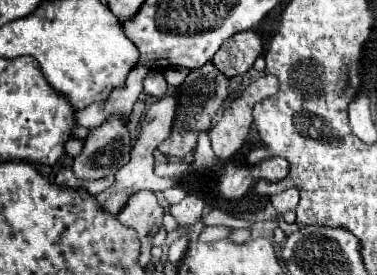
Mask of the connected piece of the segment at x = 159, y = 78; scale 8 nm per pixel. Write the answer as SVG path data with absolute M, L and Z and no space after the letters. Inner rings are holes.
M156 73L156 75L146 77L146 81L144 81L144 91L146 91L150 97L162 97L162 95L168 91L168 83L166 83L164 75L162 75L162 73Z

